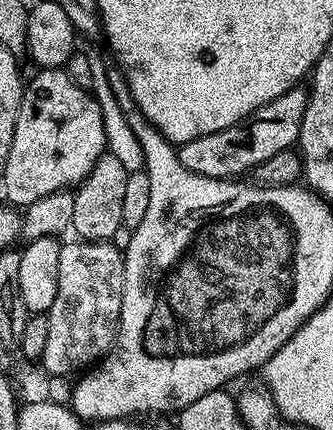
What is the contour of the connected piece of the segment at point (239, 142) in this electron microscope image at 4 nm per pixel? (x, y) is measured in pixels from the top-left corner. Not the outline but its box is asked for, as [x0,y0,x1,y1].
[177,87,308,179]

